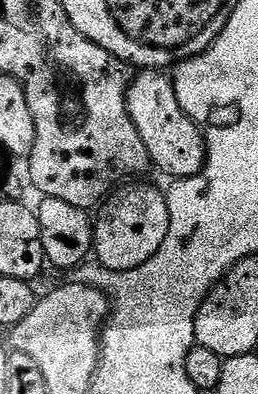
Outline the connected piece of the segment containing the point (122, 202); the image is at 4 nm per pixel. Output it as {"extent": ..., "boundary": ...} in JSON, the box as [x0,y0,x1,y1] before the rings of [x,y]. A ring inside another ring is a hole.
{"extent":[94,186,169,270],"boundary":[[[151,186],[119,188],[102,203],[95,223],[94,257],[105,270],[132,270],[149,260],[169,236],[167,195]],[[127,189],[128,190],[123,190]],[[99,257],[99,258],[98,258]]]}

